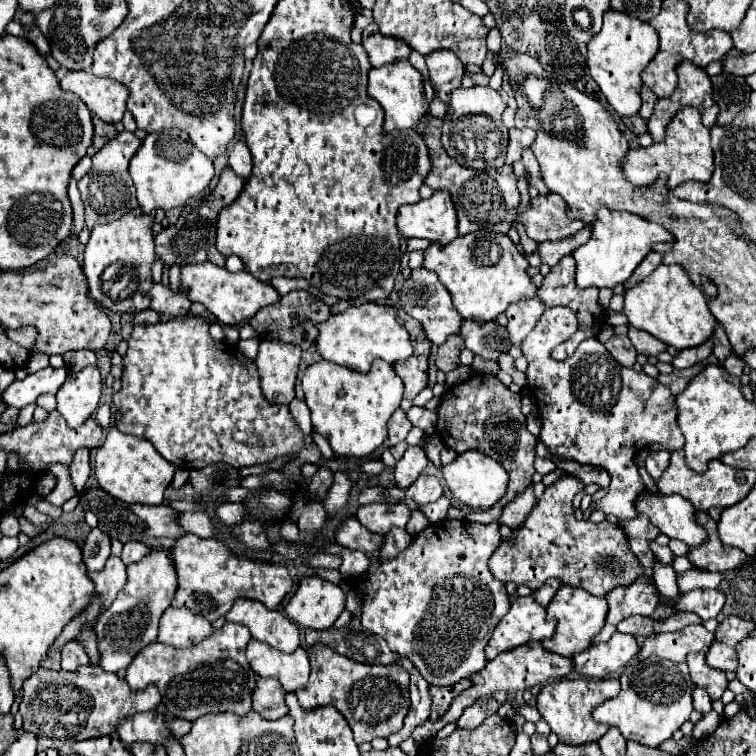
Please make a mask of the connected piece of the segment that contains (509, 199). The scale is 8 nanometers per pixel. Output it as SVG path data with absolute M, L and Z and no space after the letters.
M430 117L428 121L428 131L424 135L426 145L430 149L430 159L432 159L432 171L426 177L428 187L442 187L452 195L454 207L458 211L458 231L460 235L474 233L474 231L496 231L496 233L508 233L510 227L516 221L518 215L518 205L520 205L520 191L516 187L518 177L514 175L512 167L504 165L500 169L486 169L486 171L476 171L476 169L464 169L462 165L456 165L452 157L444 153L444 147L440 143L442 135L442 121L436 117Z

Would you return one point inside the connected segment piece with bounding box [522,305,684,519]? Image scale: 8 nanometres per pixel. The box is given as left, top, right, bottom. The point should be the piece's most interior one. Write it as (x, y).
(594, 411)

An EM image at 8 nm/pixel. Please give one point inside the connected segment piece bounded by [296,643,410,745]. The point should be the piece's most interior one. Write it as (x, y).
(374, 699)

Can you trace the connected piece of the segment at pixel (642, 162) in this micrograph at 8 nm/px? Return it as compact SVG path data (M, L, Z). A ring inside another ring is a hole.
M684 107L668 125L666 141L654 143L650 147L632 149L624 159L624 175L636 187L650 187L660 173L668 175L668 187L676 189L686 181L706 183L714 173L712 147L710 147L710 129L702 125L702 115L694 107Z

